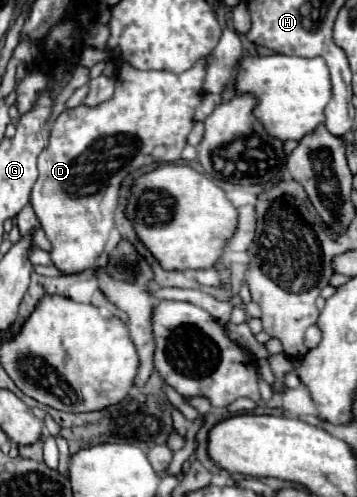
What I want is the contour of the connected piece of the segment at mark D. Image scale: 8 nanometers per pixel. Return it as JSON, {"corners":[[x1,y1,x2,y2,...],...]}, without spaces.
{"corners":[[206,55,204,59,200,59,200,63,194,63,188,71,176,75,176,73,160,73,160,71,140,71,140,69,134,69,130,63,122,63,120,69,118,69,118,75,116,75,116,87,114,87,114,93,112,93,112,99,104,101,104,103,98,103,96,107,88,107,88,105,80,105,80,107,74,107,74,109,64,109,58,119,54,121,52,125,52,131,50,131,50,145,40,153,38,157,38,181,34,185,34,191,32,191,32,209,46,233,46,239,50,241,52,249,50,249,50,259,52,259,52,265,64,275,74,275,74,273,80,273,80,271,86,271,86,269,92,269,94,267,94,261,98,259,98,255,102,253,104,245,106,245,106,239,114,227,114,213,116,213,116,207,118,207,118,197,120,197,120,185,124,181,124,177,128,177,130,173,134,173,136,169,144,167,144,165,152,165,152,163,174,163,180,159,182,155,182,149,186,147,186,137,188,133,192,131,194,127,194,111,196,107,202,103,202,97,204,97,204,77,206,77,206,67,208,67,208,61,210,57]]}

